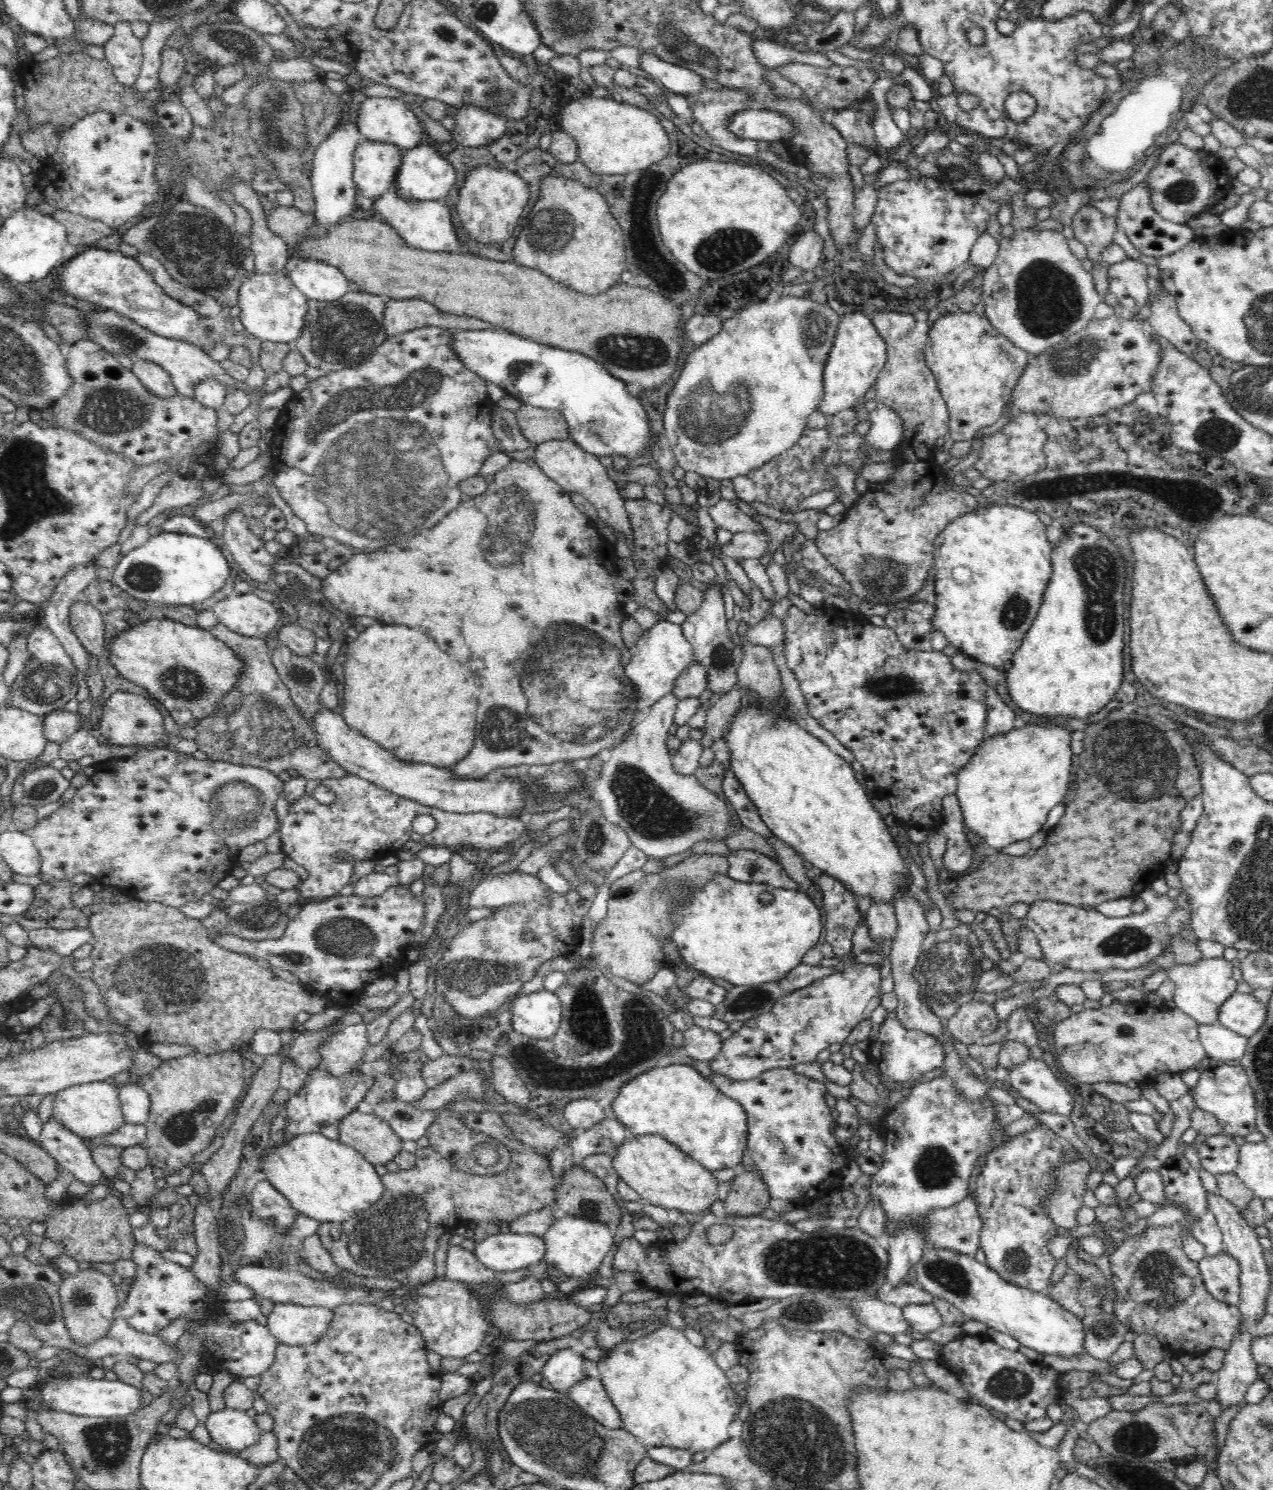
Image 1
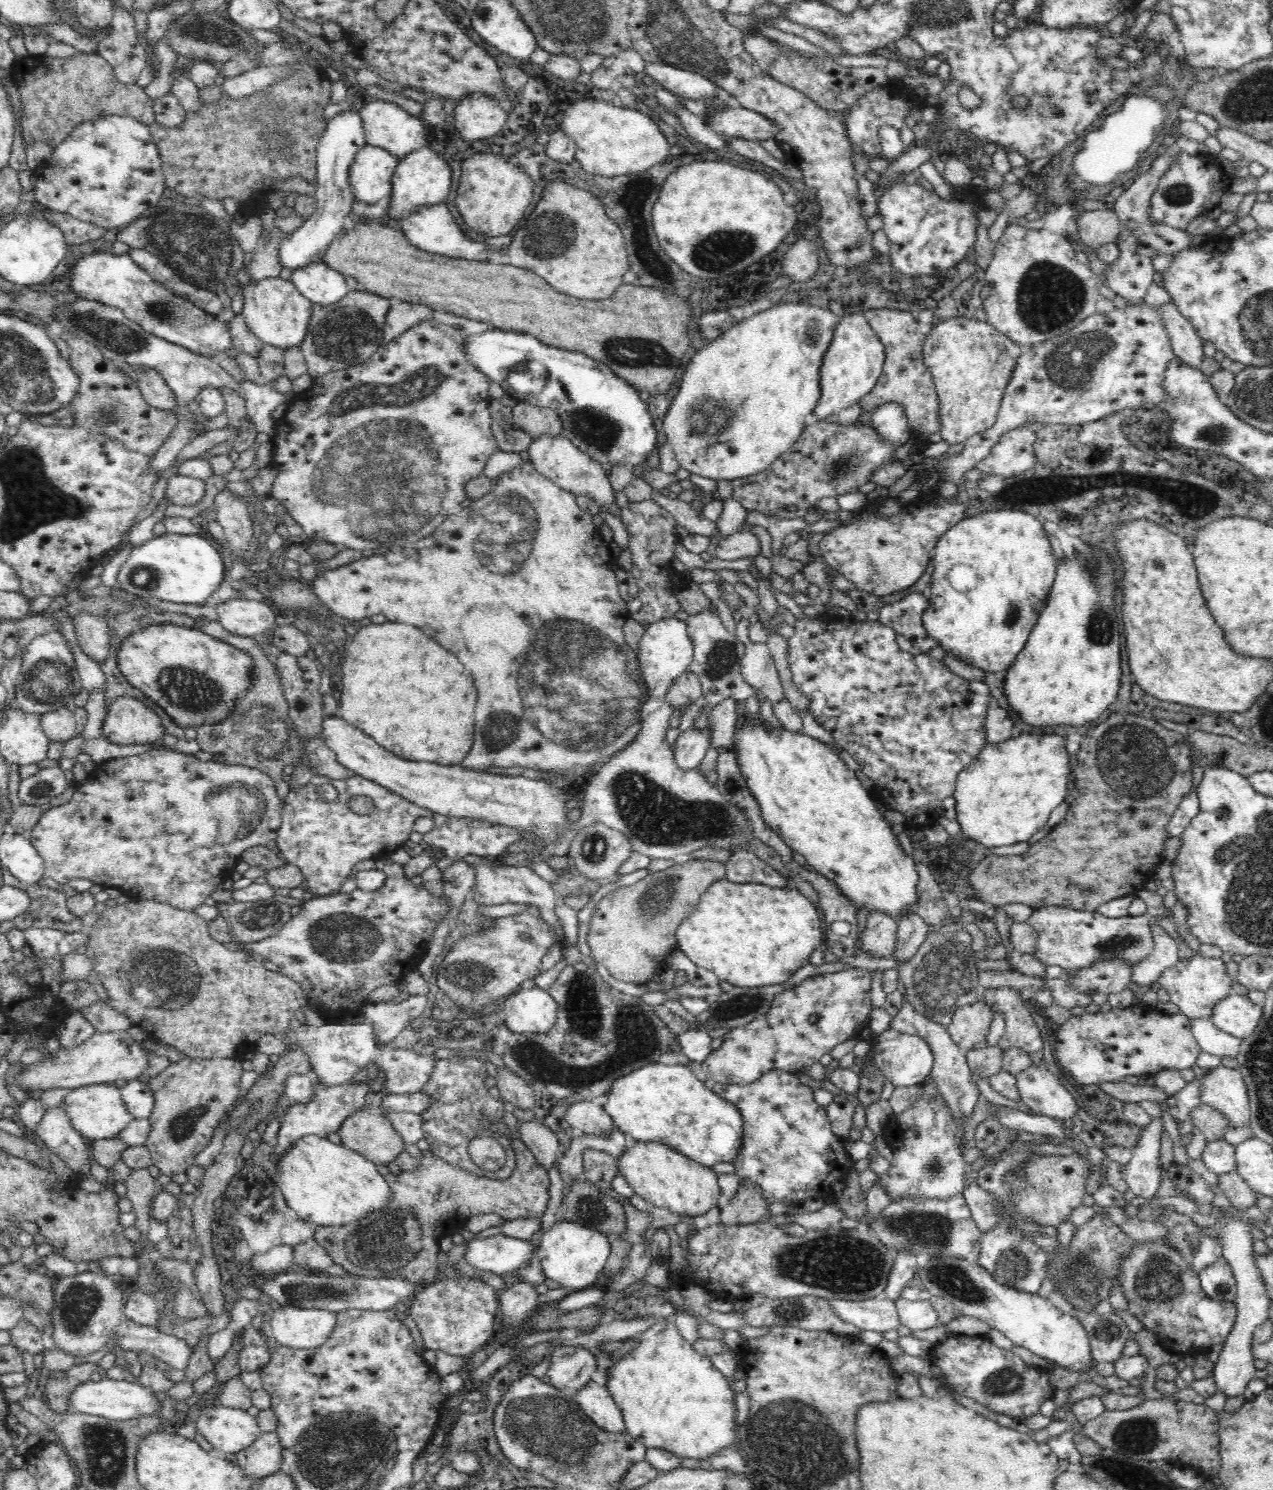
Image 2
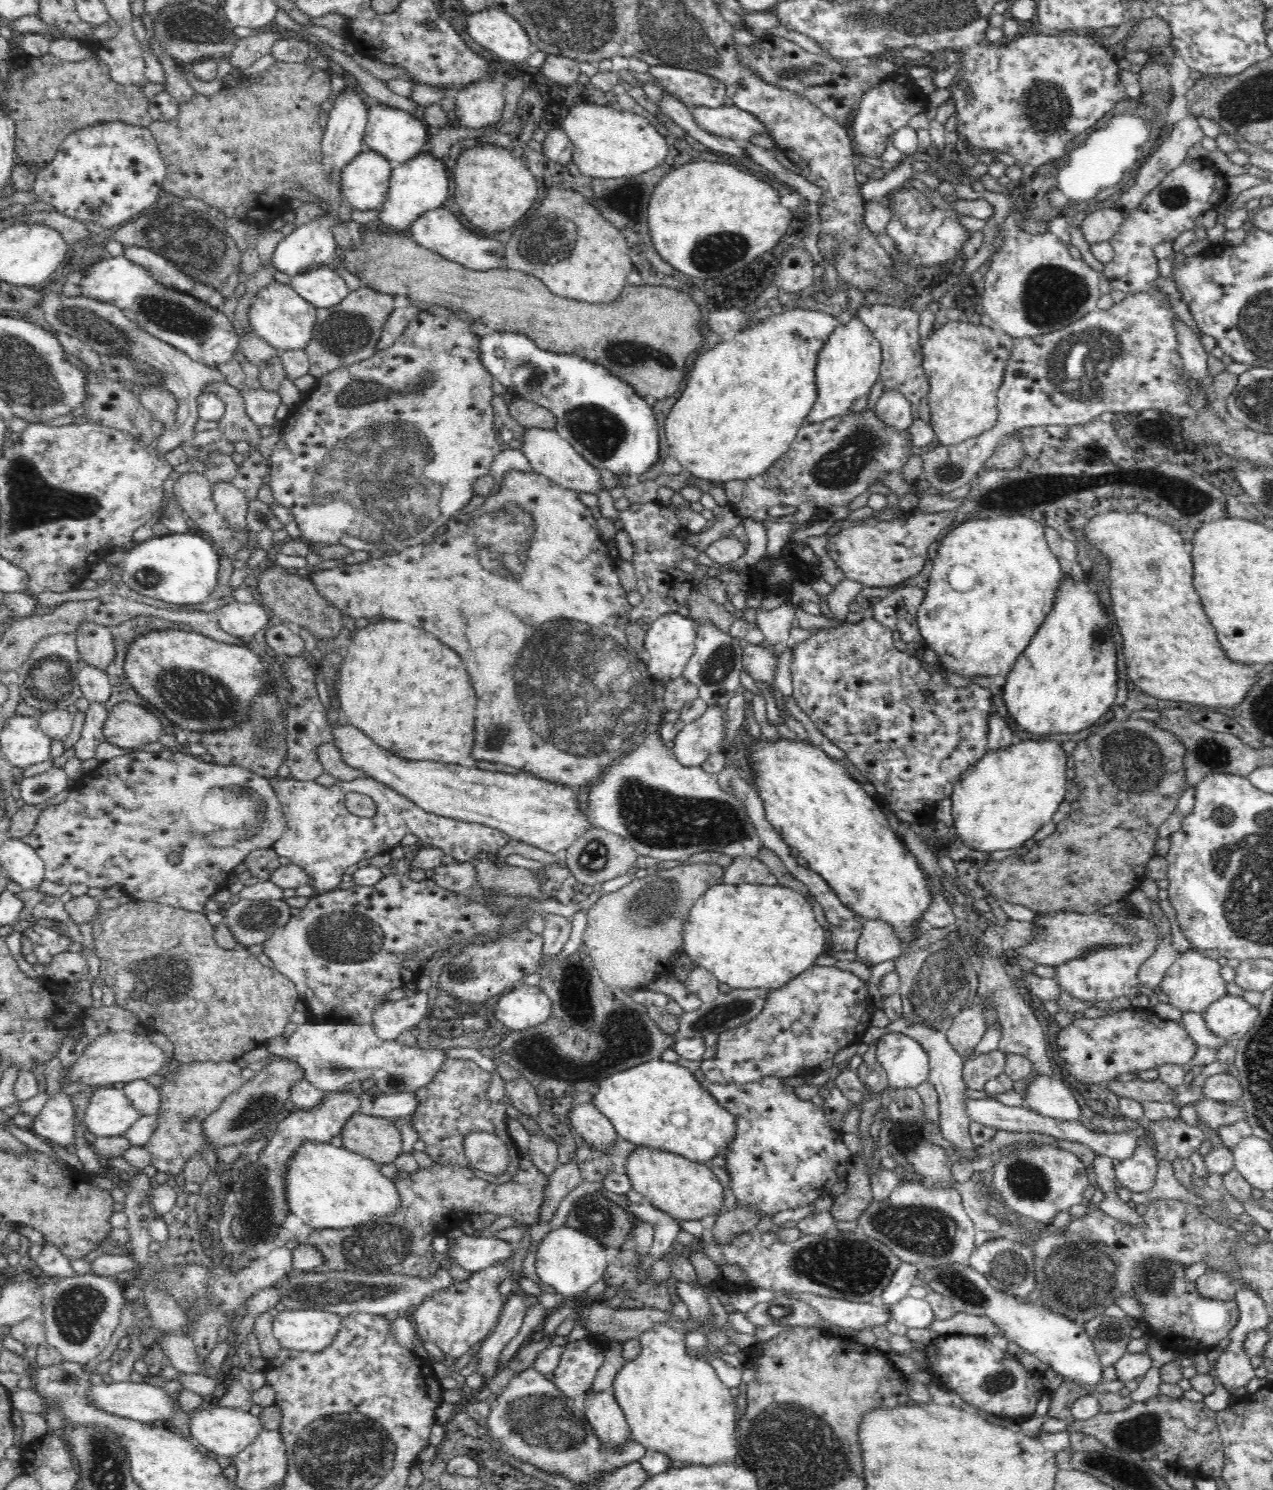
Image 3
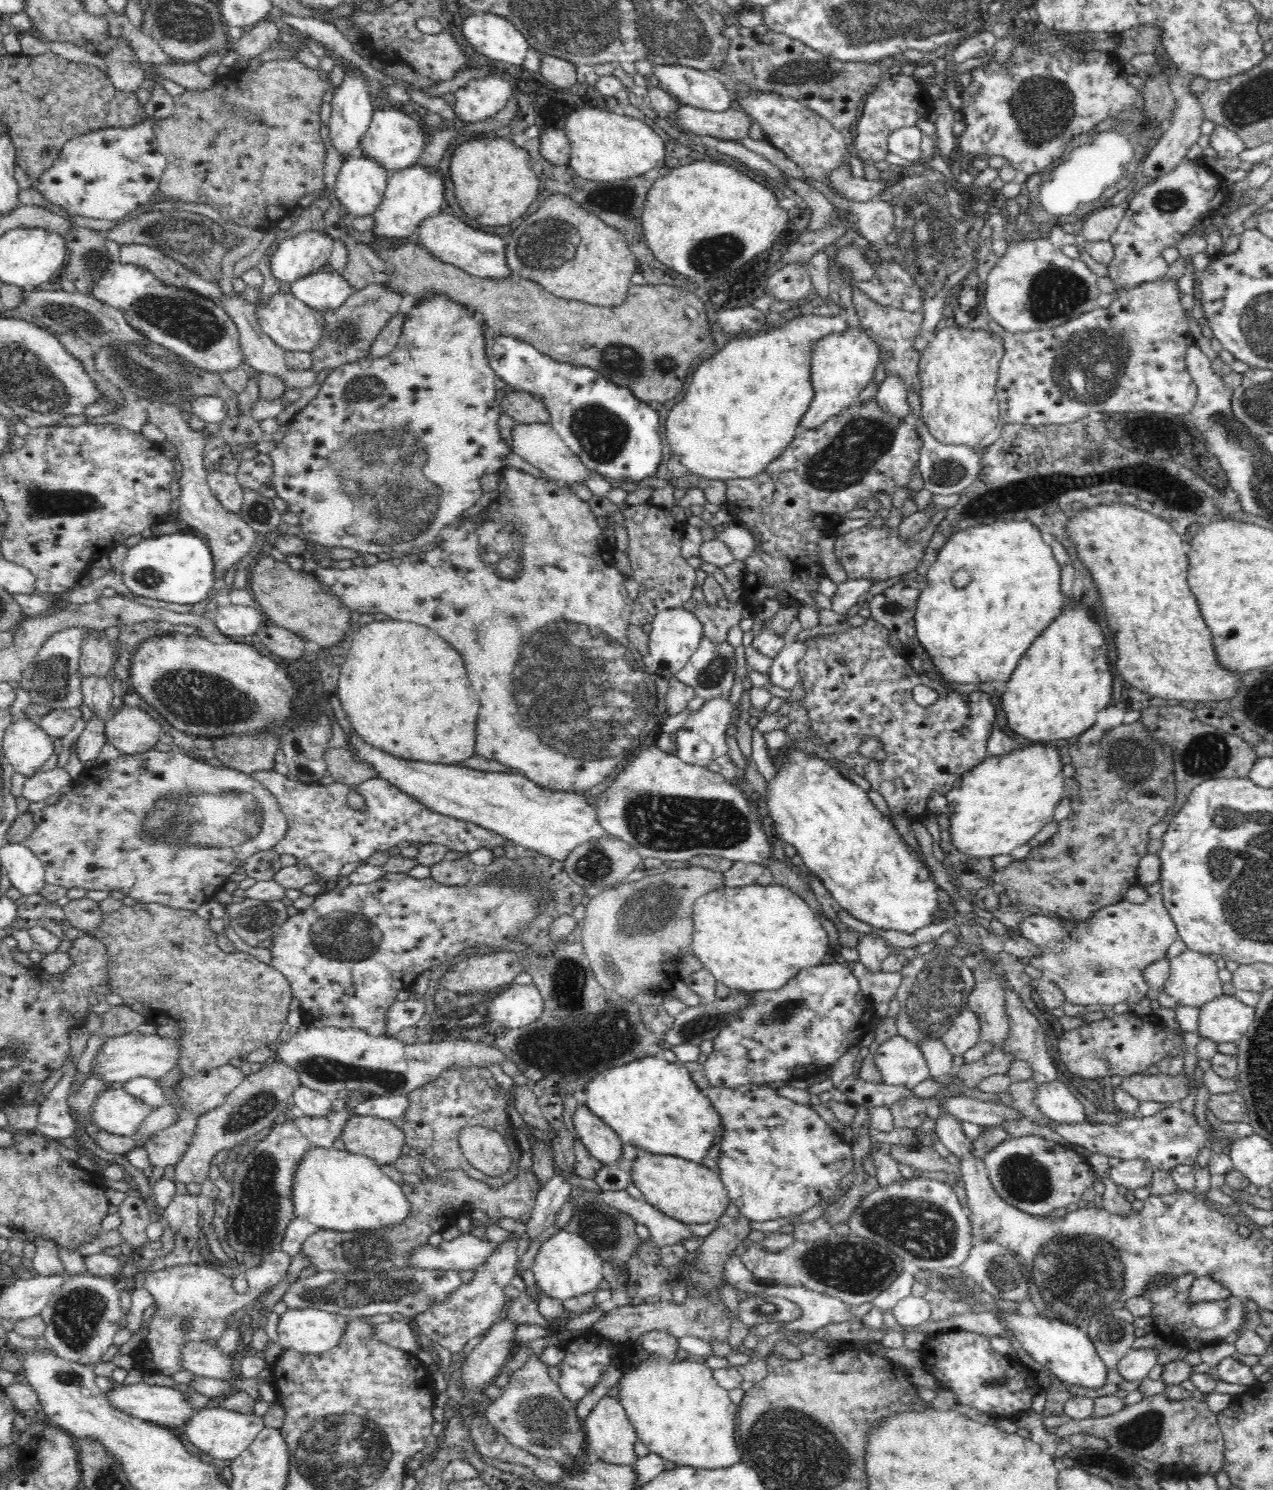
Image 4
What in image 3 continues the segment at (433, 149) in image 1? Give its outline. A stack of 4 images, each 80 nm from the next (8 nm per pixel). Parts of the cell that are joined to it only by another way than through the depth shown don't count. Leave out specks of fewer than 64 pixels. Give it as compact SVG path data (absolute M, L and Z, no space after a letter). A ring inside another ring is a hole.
M426 152L419 153L406 164L394 165L391 170L389 189L385 201L377 210L377 224L382 224L384 230L401 233L408 231L410 224L418 220L424 212L434 208L444 207L452 184L442 159L434 158Z

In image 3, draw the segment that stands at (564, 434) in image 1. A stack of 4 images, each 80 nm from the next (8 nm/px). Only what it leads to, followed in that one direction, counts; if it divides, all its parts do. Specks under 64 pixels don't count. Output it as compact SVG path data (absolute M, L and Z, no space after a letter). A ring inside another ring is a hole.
M514 395L507 405L509 413L516 419L516 422L526 428L555 428L555 416L549 410L546 410L546 408L536 404L536 402Z

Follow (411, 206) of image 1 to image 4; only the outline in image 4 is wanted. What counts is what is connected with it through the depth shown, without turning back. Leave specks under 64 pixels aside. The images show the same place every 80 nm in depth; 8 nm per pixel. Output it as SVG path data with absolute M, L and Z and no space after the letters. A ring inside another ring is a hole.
M438 212L434 216L428 216L418 226L414 238L422 242L431 254L437 256L442 262L453 264L472 276L504 280L512 273L506 264L507 240L504 242L502 236L478 230L455 215Z

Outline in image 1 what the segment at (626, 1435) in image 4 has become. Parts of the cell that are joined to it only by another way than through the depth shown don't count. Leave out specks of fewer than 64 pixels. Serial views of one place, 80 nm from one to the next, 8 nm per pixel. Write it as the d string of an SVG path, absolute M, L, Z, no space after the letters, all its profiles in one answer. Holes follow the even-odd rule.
M586 1376L582 1382L574 1384L568 1390L568 1398L602 1426L608 1429L623 1427L620 1413L602 1386L601 1379Z

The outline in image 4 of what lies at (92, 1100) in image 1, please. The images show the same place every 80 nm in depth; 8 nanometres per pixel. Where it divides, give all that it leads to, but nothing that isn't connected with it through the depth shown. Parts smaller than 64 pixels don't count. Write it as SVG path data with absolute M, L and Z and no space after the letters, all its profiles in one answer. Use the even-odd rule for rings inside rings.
M106 1087L95 1100L89 1119L100 1130L110 1134L134 1136L152 1109L140 1098L127 1094L123 1088L113 1090Z

